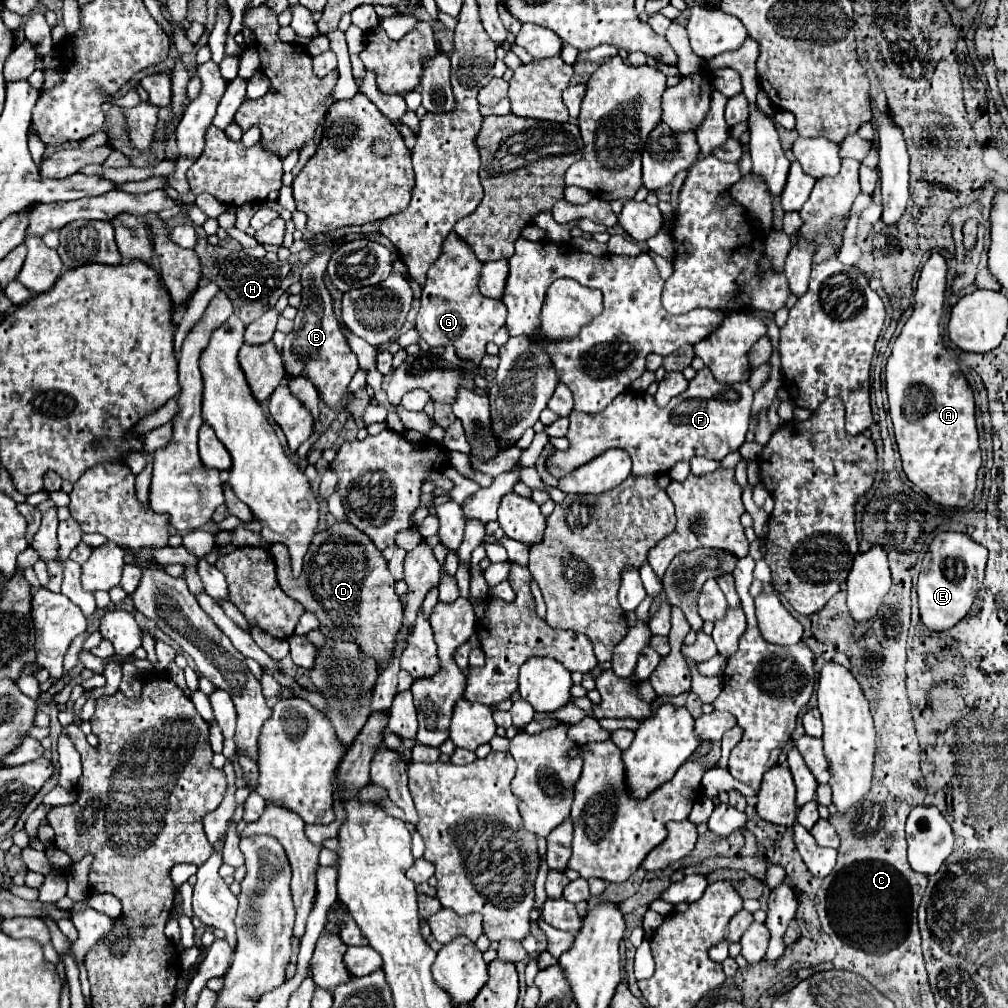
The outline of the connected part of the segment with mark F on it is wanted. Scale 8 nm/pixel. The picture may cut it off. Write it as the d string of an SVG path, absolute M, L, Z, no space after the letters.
M700 369L698 375L690 381L690 387L670 399L666 407L658 407L654 397L648 395L646 391L626 391L602 411L602 415L582 415L580 411L572 411L570 415L570 431L568 431L568 441L570 449L568 451L554 451L550 459L546 459L546 467L554 477L562 477L564 473L574 471L576 467L582 467L584 463L592 461L606 449L624 449L630 459L632 459L632 475L664 475L668 473L678 461L690 461L694 455L702 455L714 461L722 461L728 453L738 451L738 447L744 443L744 435L748 431L750 423L750 413L752 413L752 401L754 401L754 391L748 381L742 383L720 383L714 379L710 369Z

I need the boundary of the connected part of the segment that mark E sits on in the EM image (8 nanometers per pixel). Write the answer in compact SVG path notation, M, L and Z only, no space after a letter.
M940 533L928 547L918 577L920 619L930 631L954 627L970 611L976 593L982 589L988 549L972 541L966 533Z

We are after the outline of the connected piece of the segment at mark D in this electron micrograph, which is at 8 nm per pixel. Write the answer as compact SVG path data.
M334 523L332 529L318 531L310 543L304 559L304 569L298 579L290 575L288 551L276 543L270 555L278 569L278 583L282 591L300 601L306 611L314 613L320 625L332 631L332 639L354 639L364 655L376 659L378 669L390 659L394 639L402 623L404 605L394 593L394 579L388 571L386 559L370 541L368 535L358 531L352 523Z

